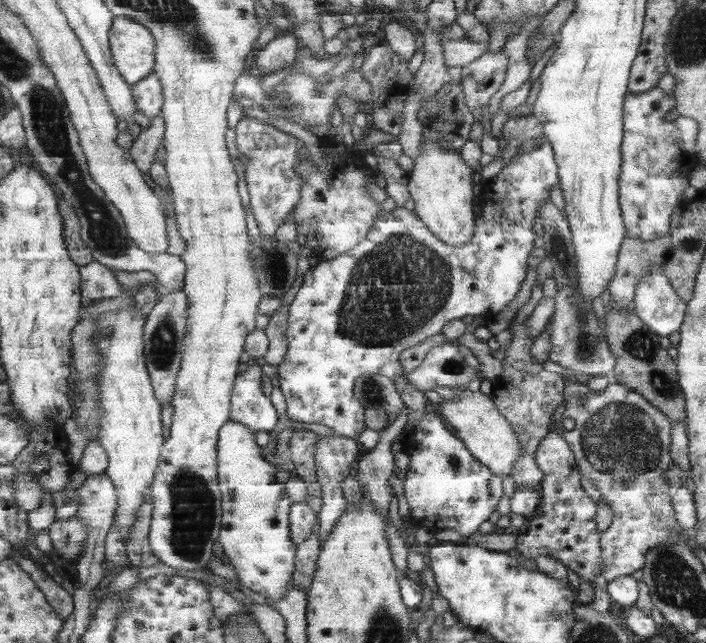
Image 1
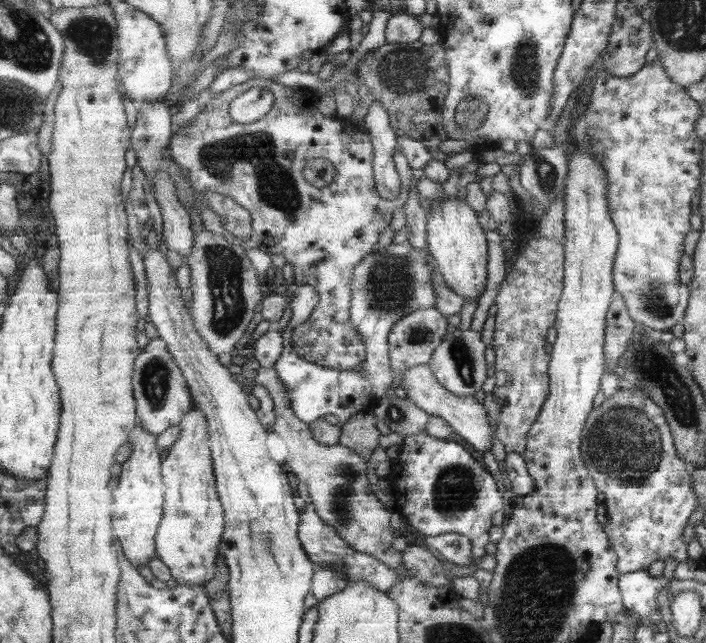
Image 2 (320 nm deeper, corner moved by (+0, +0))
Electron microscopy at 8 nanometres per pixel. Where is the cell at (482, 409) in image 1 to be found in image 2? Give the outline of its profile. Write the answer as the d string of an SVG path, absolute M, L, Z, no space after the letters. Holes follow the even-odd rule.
M430 364L411 365L402 374L402 388L406 390L407 397L419 408L432 416L445 419L467 443L475 450L484 453L492 448L492 436L497 432L490 423L490 416L484 403L479 403L473 396L457 396L447 390L434 375Z

